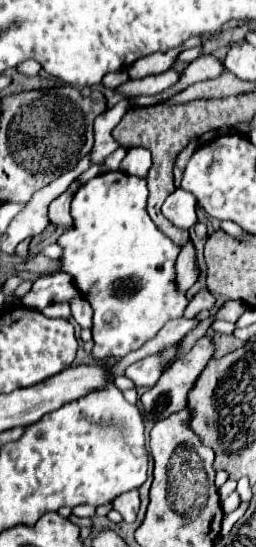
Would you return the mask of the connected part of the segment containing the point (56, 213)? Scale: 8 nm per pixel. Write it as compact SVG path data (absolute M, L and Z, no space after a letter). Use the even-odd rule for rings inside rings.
M74 180L70 184L70 188L60 196L56 198L52 204L50 204L50 222L58 224L58 226L64 226L64 228L70 228L72 226L72 216L70 216L70 194L74 194L74 188L72 186L82 186L82 182Z

